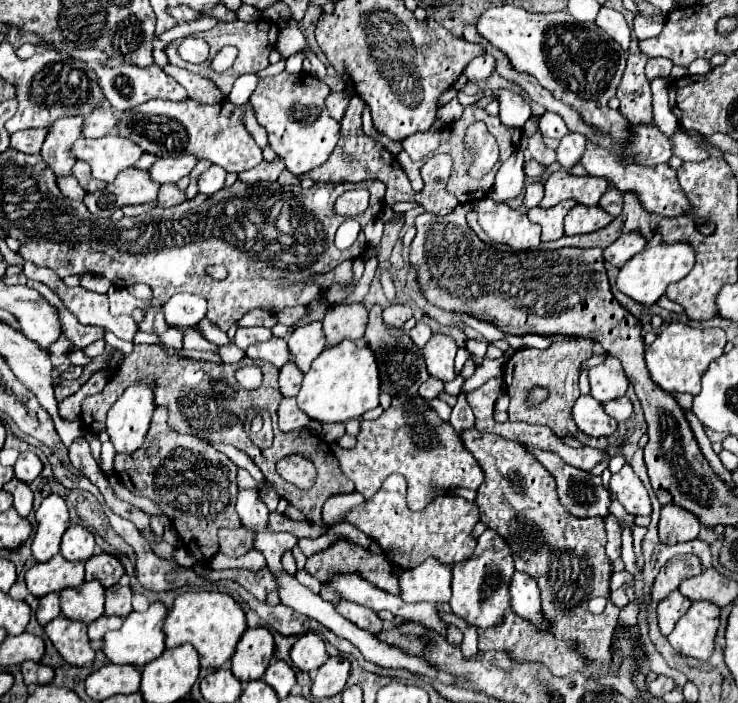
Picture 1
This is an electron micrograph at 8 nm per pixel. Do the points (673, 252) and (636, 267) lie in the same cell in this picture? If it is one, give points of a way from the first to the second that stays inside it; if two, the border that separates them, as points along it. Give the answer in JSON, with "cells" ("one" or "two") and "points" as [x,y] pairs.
{"cells":"one","points":[[639,275]]}

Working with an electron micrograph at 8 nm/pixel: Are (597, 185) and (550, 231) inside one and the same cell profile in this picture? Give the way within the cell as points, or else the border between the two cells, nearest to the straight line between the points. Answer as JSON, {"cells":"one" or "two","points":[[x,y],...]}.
{"cells":"two","points":[[539,205],[543,208],[550,208],[566,199],[575,199],[577,203]]}

